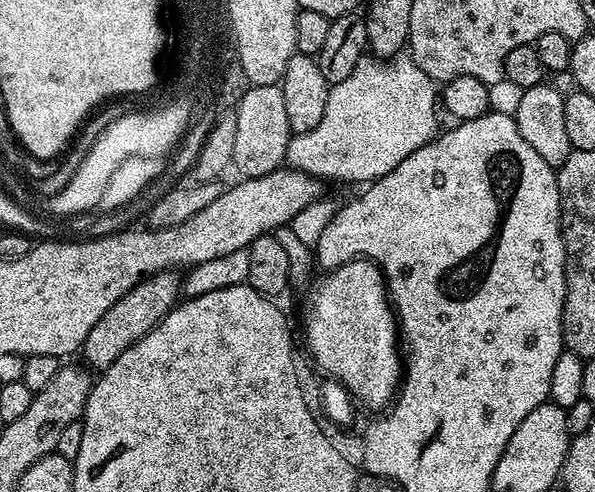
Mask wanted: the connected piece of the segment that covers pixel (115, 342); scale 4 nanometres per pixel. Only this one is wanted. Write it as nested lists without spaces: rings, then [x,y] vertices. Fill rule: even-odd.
[[[175,271],[156,272],[153,276],[145,276],[122,298],[118,298],[118,302],[114,302],[114,306],[110,306],[110,310],[106,310],[102,318],[98,318],[94,330],[90,330],[84,343],[82,357],[84,356],[85,362],[83,363],[89,369],[109,368],[118,358],[118,354],[130,350],[134,342],[144,337],[174,307],[181,292],[182,280]]]

